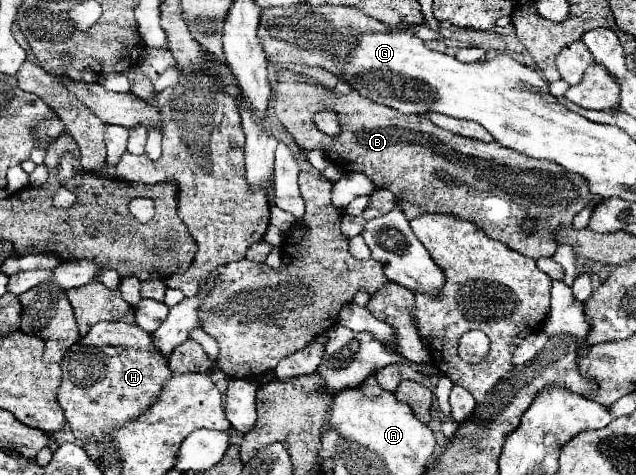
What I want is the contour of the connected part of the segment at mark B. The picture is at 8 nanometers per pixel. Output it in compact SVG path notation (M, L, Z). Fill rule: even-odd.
M288 69L278 71L272 109L302 149L320 149L340 171L362 173L376 189L392 191L396 207L404 211L408 221L422 213L458 215L474 221L488 237L532 259L552 257L556 251L556 231L570 227L574 215L590 201L594 205L602 201L586 193L582 177L566 173L566 169L552 161L526 157L496 141L482 143L444 131L422 115L402 115L396 109L362 97L358 91L338 95L334 89ZM320 111L334 111L338 115L338 135L326 135L316 127L314 113ZM524 221L536 221L534 229L524 231Z

